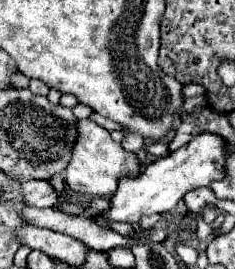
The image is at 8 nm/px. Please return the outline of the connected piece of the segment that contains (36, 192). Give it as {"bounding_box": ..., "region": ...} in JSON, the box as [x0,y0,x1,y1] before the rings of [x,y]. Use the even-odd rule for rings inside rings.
{"bounding_box":[21,181,59,207],"region":[[[47,181],[21,183],[21,195],[29,207],[55,207],[59,203],[59,195]]]}

